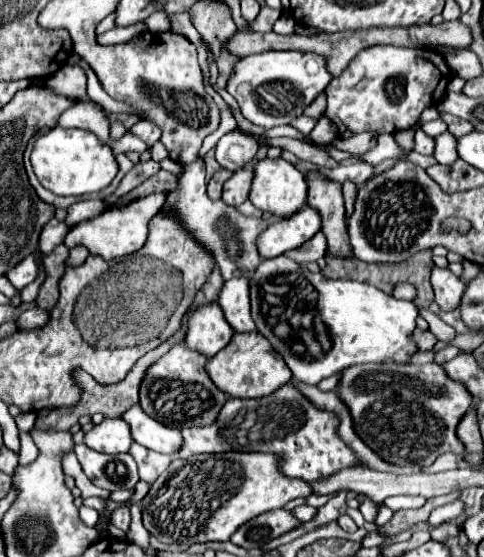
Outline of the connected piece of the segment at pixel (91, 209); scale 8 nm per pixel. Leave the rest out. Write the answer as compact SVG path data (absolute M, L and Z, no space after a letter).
M99 199L79 201L79 203L75 203L75 205L71 205L71 207L67 209L67 219L65 219L65 223L67 223L69 227L73 227L73 225L77 225L77 223L81 223L81 221L87 221L87 219L97 217L97 215L103 213L103 211L105 211L105 203L99 201Z

